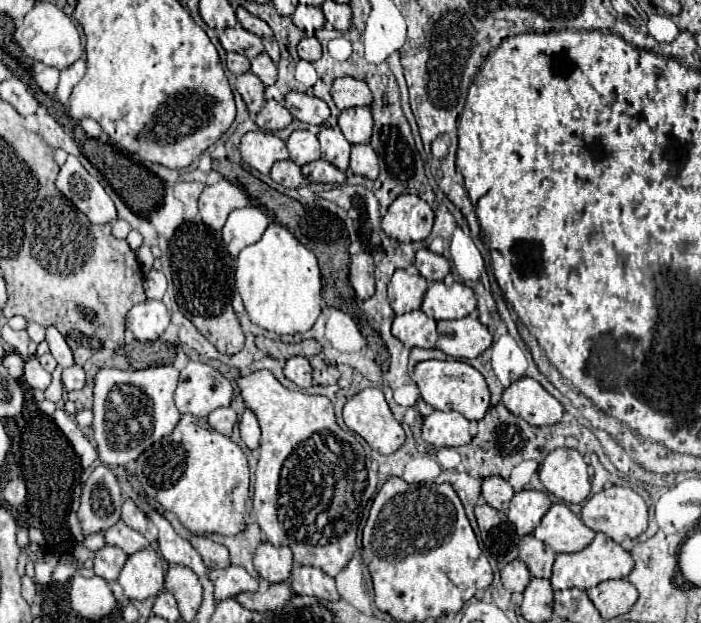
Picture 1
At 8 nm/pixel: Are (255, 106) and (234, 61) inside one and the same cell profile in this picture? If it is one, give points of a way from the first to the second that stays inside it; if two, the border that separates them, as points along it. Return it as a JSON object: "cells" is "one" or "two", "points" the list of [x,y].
{"cells":"two","points":[[237,77],[239,77],[241,74],[245,74],[245,72],[250,71]]}

